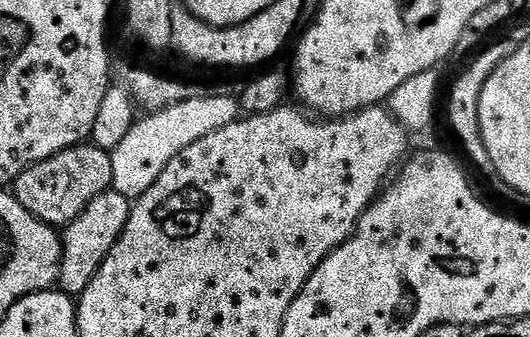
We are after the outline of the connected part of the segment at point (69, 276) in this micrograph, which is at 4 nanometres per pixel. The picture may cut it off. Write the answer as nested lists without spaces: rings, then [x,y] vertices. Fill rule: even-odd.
[[[114,189],[101,193],[89,201],[89,205],[66,227],[62,228],[63,252],[61,253],[61,265],[59,266],[58,290],[66,295],[78,297],[89,289],[89,281],[101,269],[105,257],[109,257],[109,249],[117,245],[121,233],[131,216],[132,200],[125,198]]]

